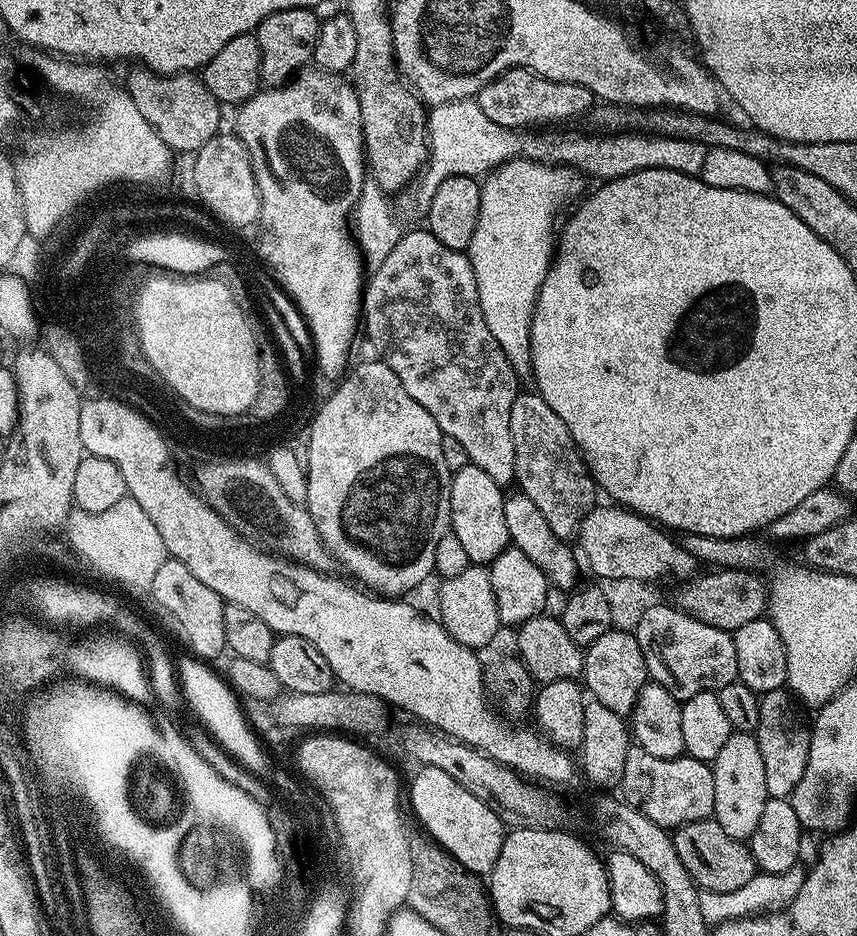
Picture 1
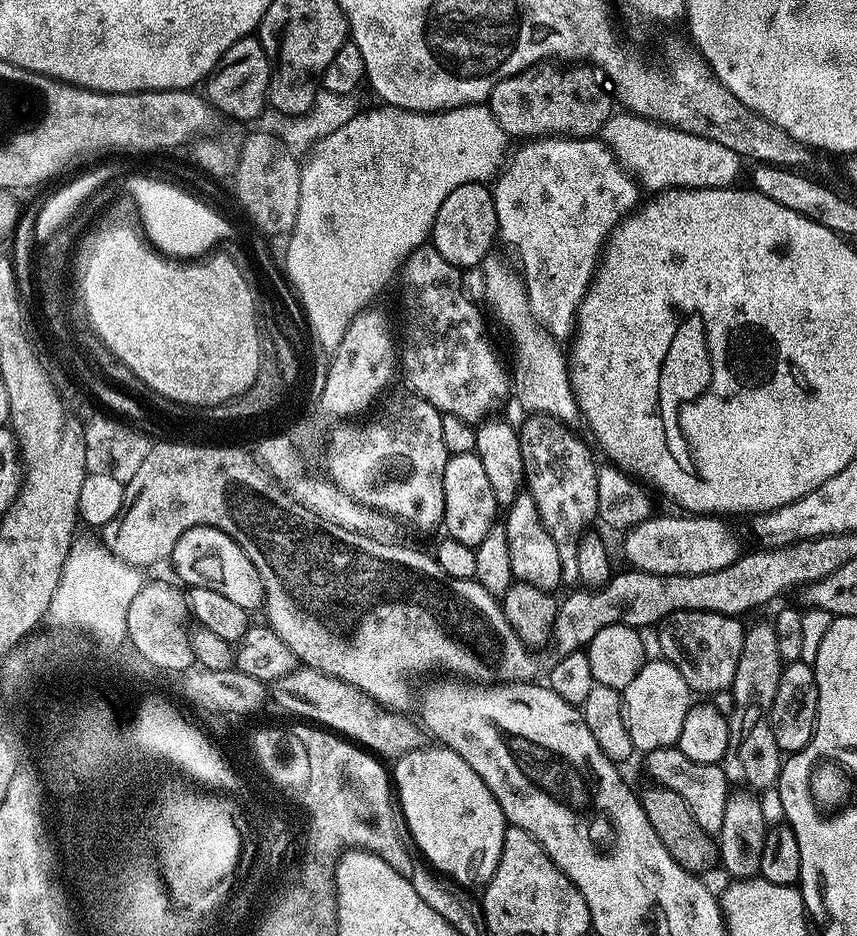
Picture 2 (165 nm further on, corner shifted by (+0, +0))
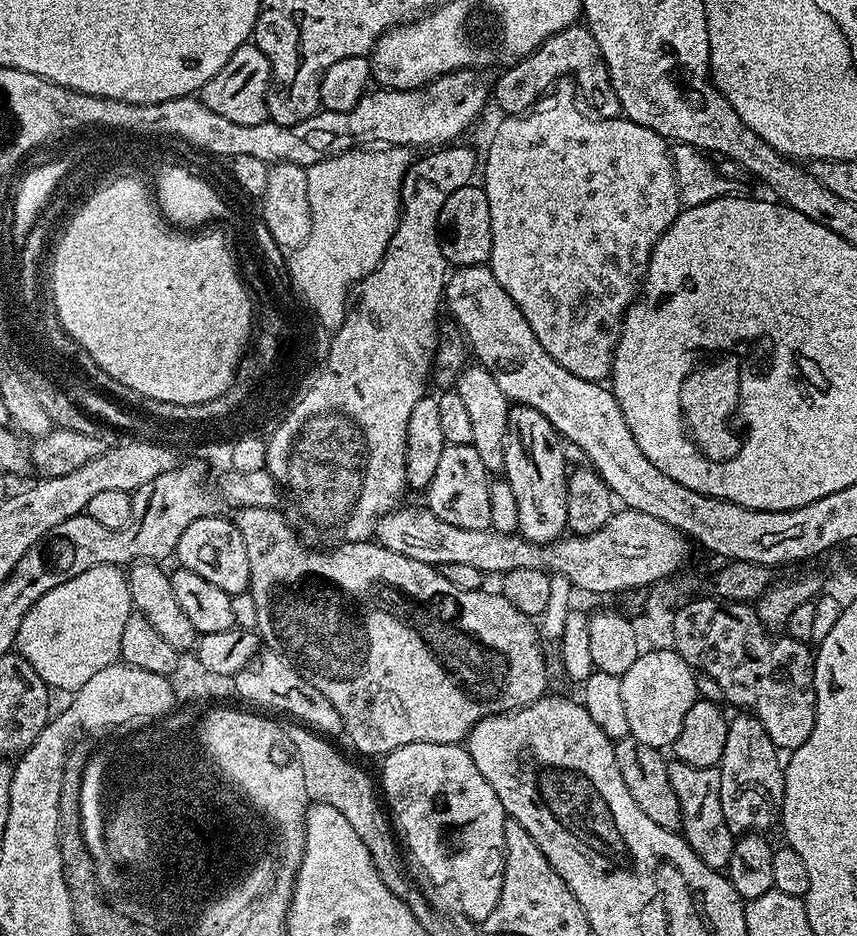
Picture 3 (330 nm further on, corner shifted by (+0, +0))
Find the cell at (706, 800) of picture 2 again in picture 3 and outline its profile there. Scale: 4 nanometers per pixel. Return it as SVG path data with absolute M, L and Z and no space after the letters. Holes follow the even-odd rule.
M673 759L668 765L670 786L674 786L674 794L678 796L682 822L682 835L686 843L706 862L706 866L717 870L727 869L734 843L734 834L730 826L726 826L726 814L722 814L722 778L720 768L699 768L686 766L686 762Z

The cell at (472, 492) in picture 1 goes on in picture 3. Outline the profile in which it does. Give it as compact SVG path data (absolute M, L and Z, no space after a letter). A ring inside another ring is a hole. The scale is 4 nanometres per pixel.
M445 444L442 450L442 458L438 458L438 470L434 470L434 478L429 482L426 495L426 506L442 522L451 522L453 526L462 526L462 530L486 530L491 528L490 522L490 473L486 466L482 466L482 458L478 458L478 450L474 450L471 444L454 446Z

